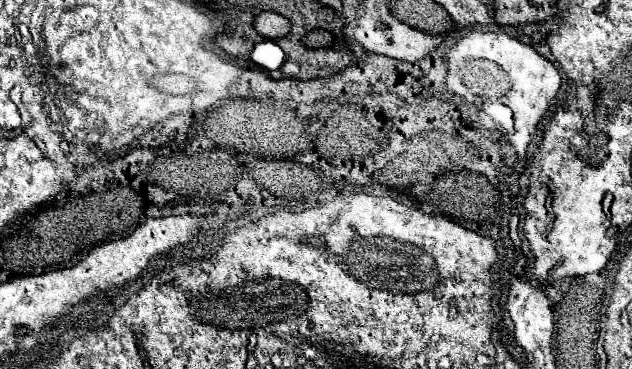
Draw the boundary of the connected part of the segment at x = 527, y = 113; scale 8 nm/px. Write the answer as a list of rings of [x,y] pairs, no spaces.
[[[466,32],[464,38],[448,50],[446,84],[454,94],[464,96],[468,102],[476,104],[476,96],[484,96],[512,108],[518,136],[524,138],[524,144],[530,144],[562,84],[562,78],[550,60],[504,32]]]

